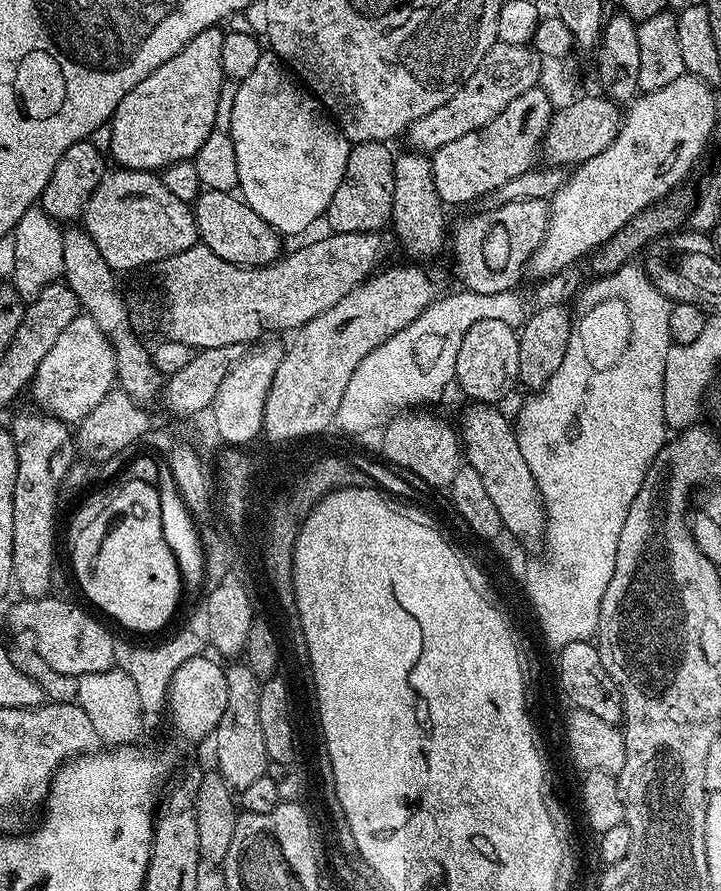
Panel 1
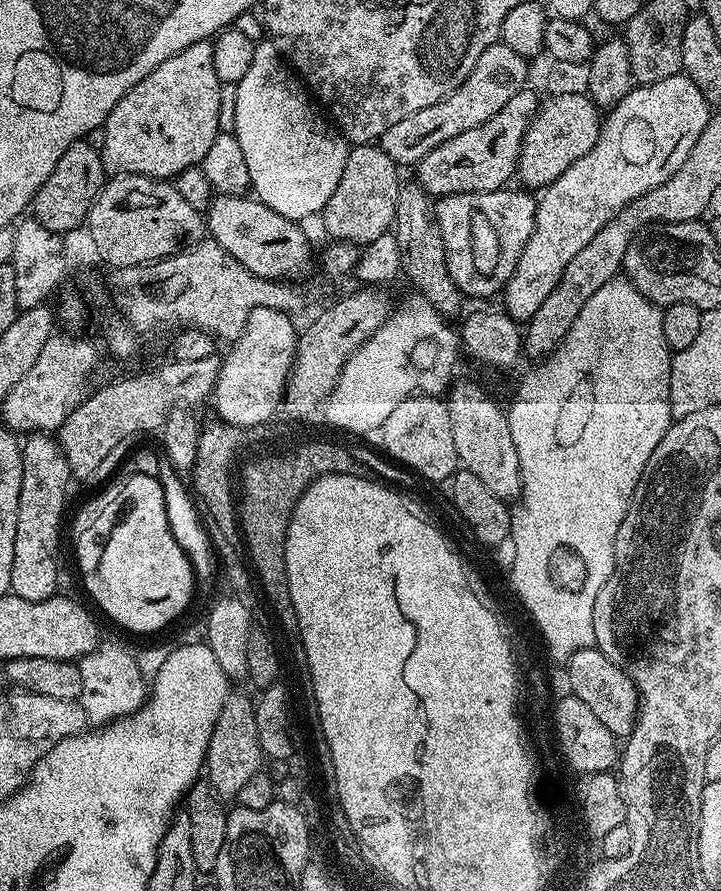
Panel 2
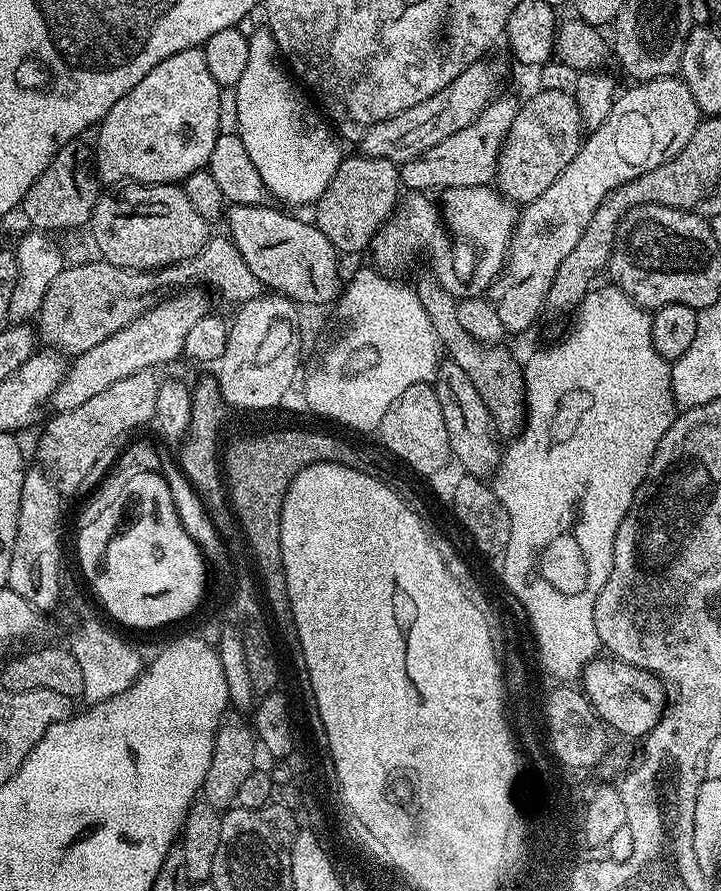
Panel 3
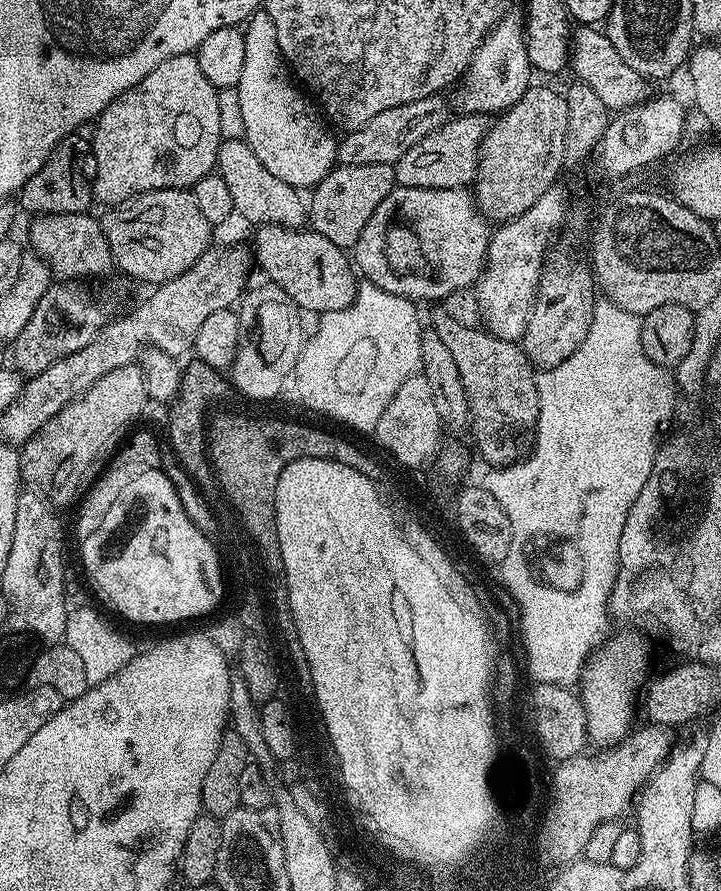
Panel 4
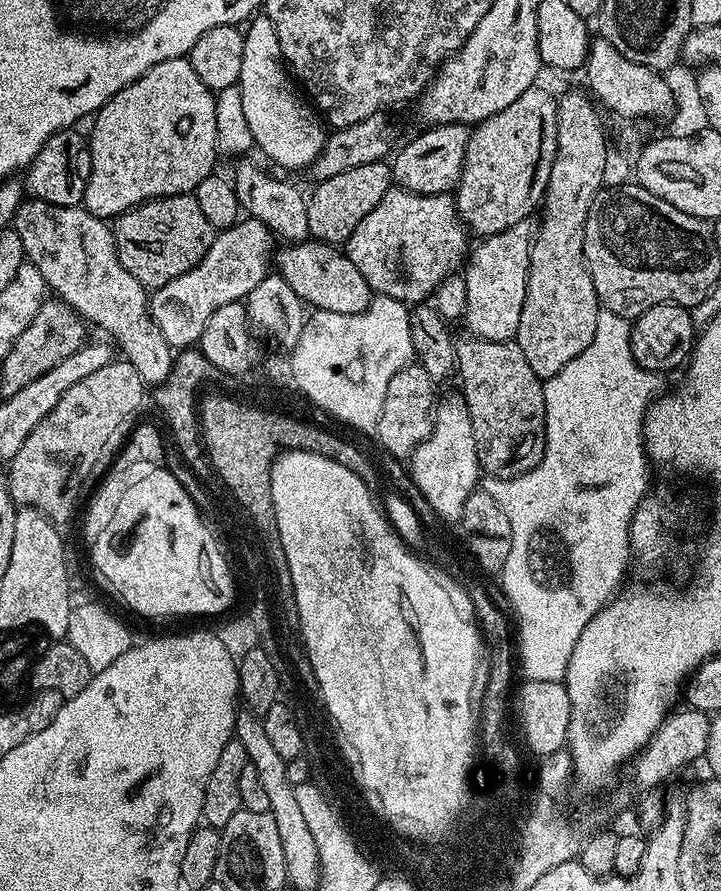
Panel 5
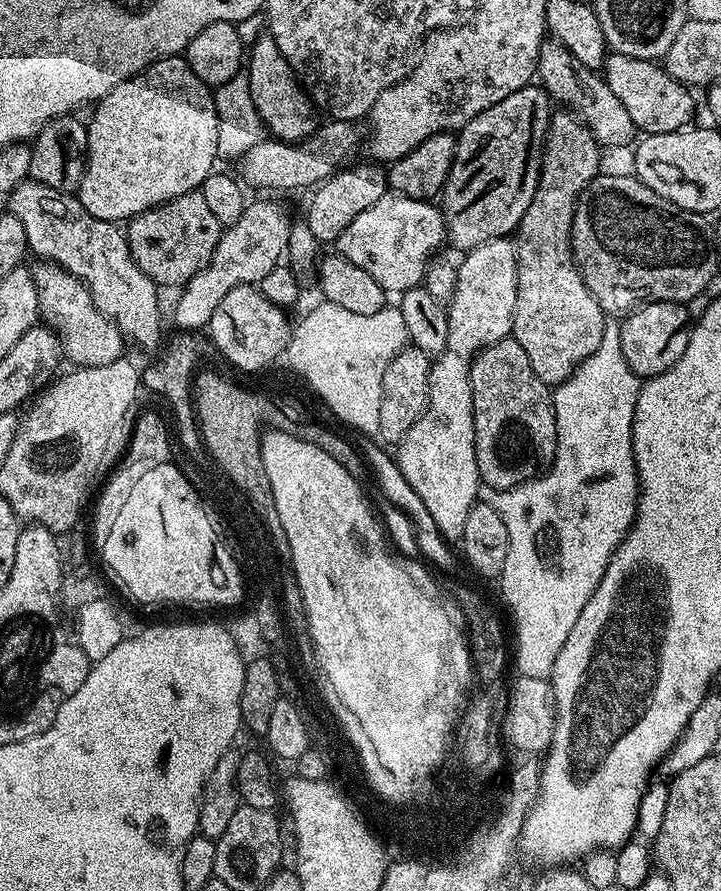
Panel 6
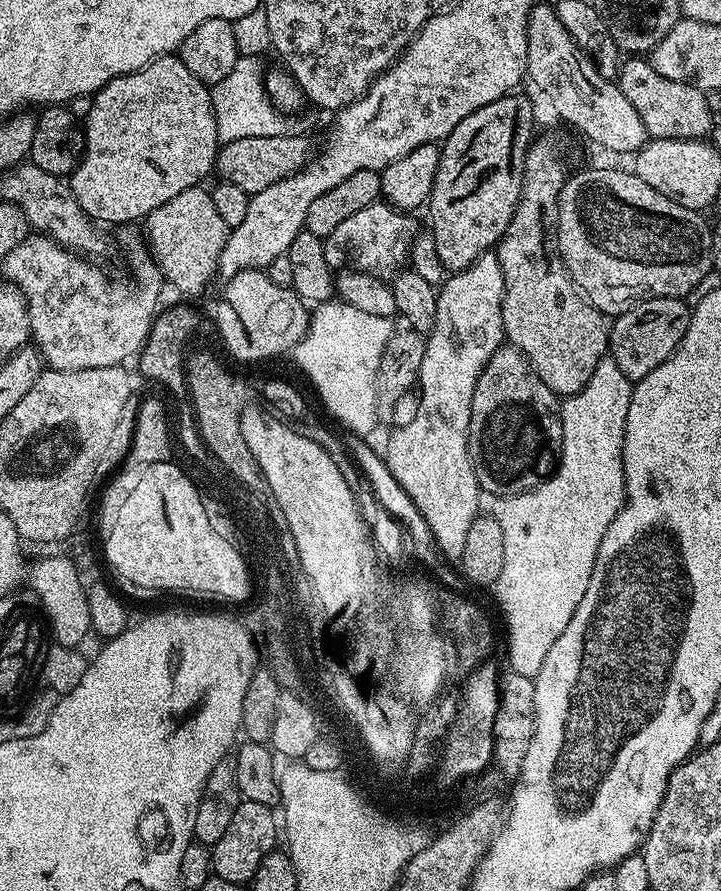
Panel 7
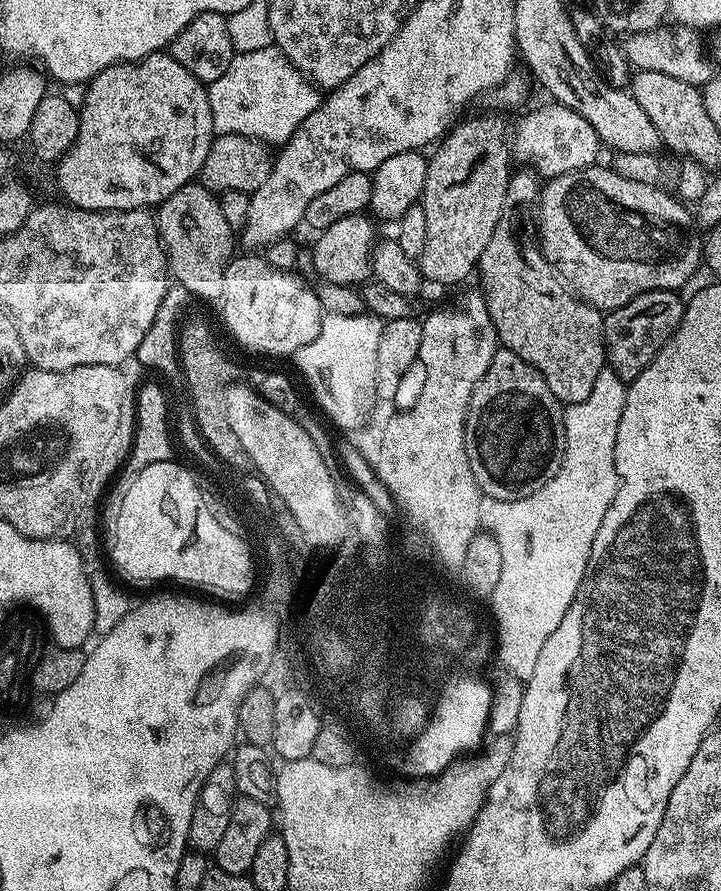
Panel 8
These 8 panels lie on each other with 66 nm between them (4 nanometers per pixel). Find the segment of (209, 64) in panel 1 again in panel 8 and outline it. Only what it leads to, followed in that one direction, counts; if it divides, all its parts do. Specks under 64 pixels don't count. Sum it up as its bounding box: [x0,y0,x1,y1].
[54,51,214,212]

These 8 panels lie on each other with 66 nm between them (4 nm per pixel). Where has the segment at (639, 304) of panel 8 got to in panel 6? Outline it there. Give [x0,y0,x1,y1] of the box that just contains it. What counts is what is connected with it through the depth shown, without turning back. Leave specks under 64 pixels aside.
[619,300,692,378]

